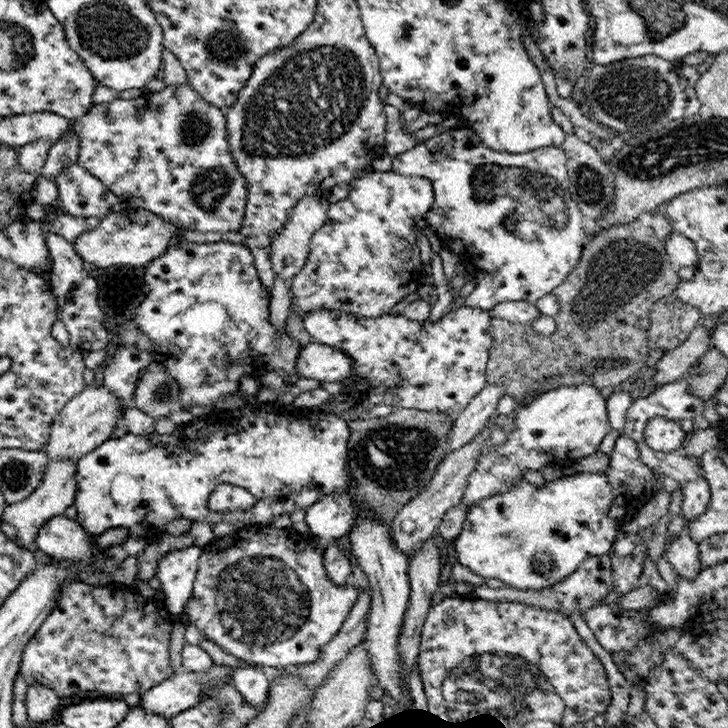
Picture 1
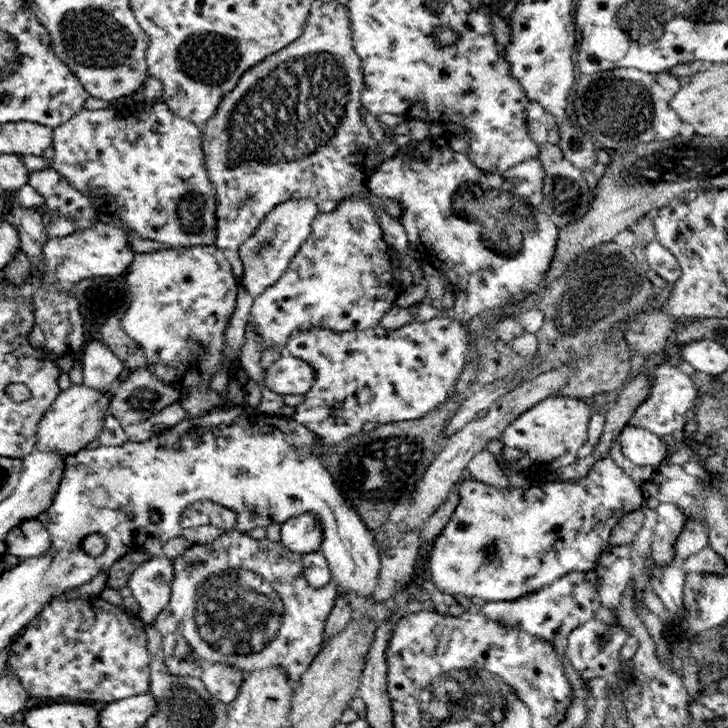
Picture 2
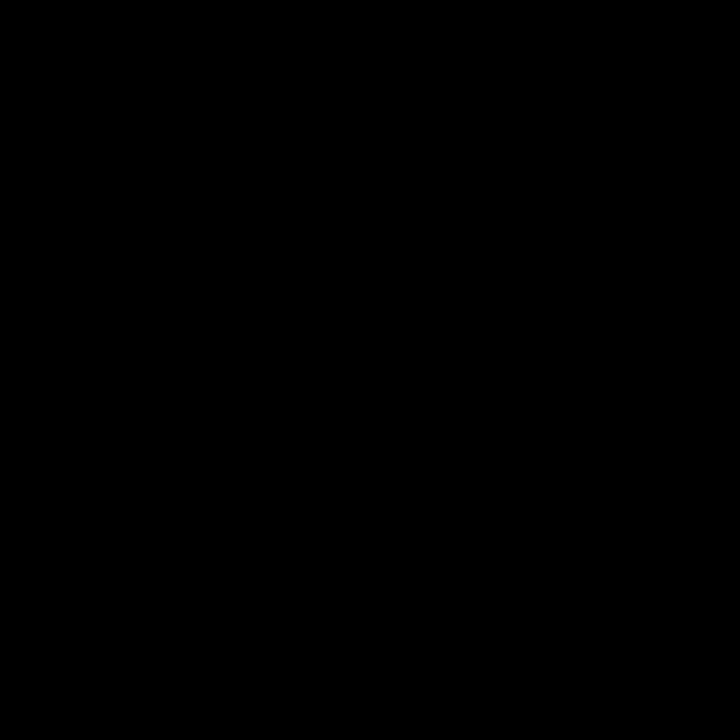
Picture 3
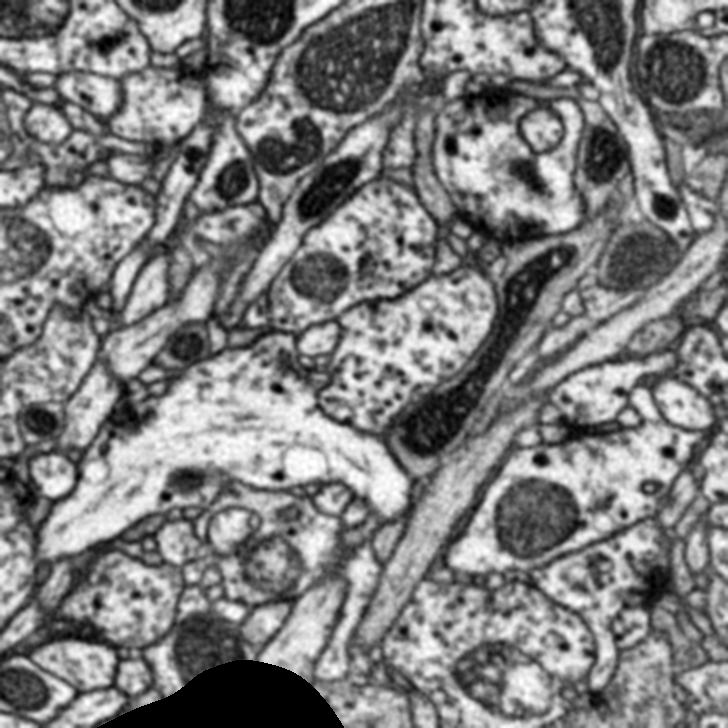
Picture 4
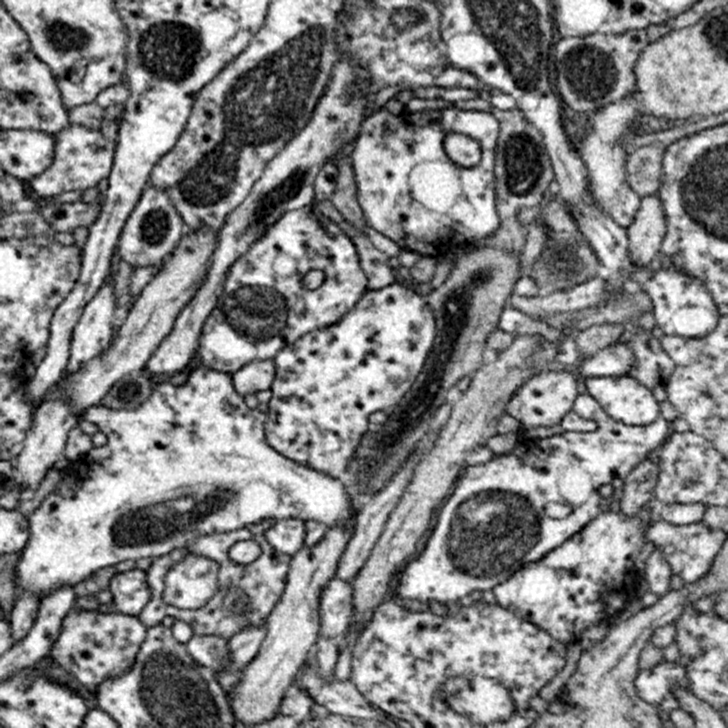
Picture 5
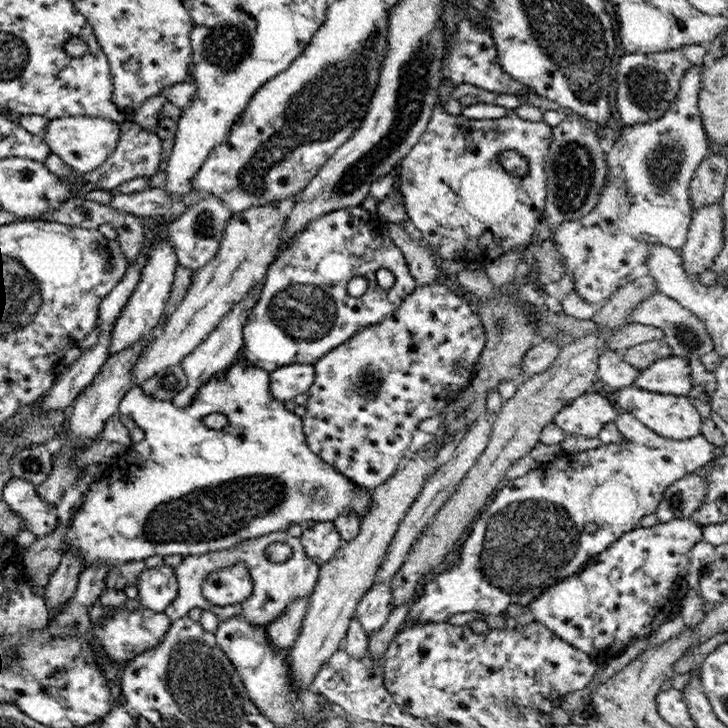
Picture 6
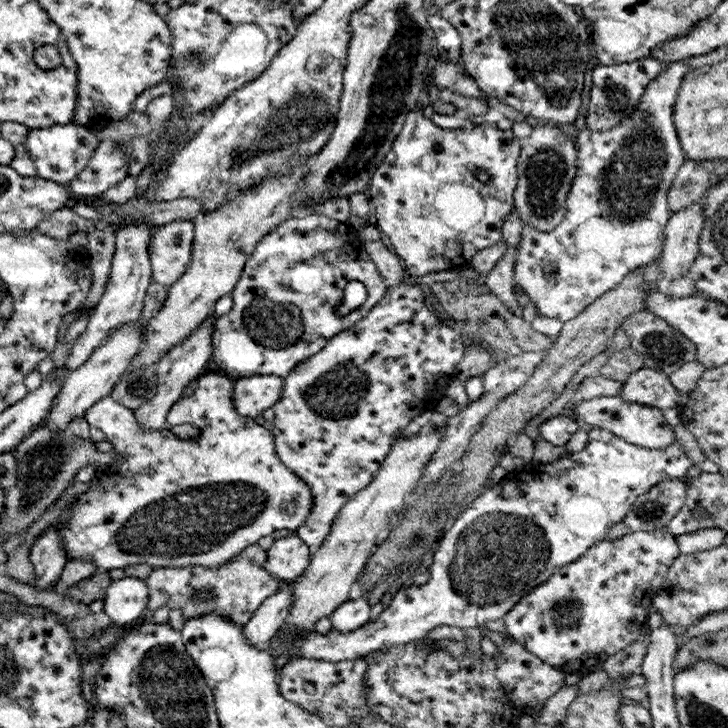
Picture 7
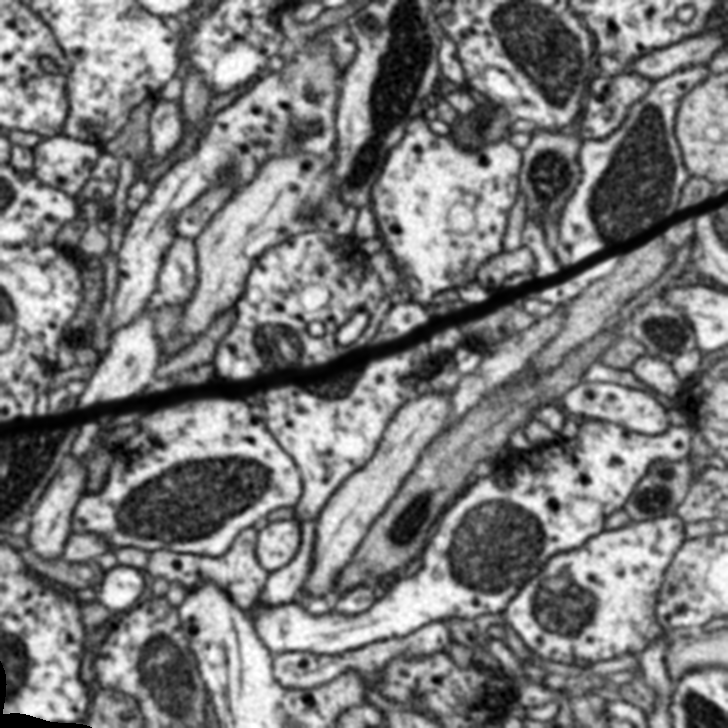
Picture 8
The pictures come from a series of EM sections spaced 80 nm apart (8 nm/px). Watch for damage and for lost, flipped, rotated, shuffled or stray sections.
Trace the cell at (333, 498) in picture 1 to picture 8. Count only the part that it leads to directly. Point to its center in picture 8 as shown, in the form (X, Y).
(276, 545)

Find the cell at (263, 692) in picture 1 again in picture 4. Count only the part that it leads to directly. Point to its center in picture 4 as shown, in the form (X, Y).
(265, 619)

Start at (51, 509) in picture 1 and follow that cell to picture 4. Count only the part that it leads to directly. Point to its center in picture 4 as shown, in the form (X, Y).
(85, 411)

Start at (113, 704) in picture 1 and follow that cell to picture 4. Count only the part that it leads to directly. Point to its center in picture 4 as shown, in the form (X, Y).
(87, 665)

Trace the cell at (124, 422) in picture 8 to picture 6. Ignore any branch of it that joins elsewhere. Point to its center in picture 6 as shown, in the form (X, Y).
(216, 353)

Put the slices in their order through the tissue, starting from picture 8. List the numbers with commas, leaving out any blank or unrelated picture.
8, 7, 6, 5, 4, 2, 1

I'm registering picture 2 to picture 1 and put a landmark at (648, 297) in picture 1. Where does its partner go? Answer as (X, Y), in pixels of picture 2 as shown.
(627, 312)

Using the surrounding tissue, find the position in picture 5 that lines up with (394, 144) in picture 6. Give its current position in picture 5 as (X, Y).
(337, 140)

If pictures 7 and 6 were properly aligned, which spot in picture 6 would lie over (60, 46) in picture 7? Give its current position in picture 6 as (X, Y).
(86, 37)

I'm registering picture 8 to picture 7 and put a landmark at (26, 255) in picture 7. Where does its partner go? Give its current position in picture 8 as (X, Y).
(29, 265)

